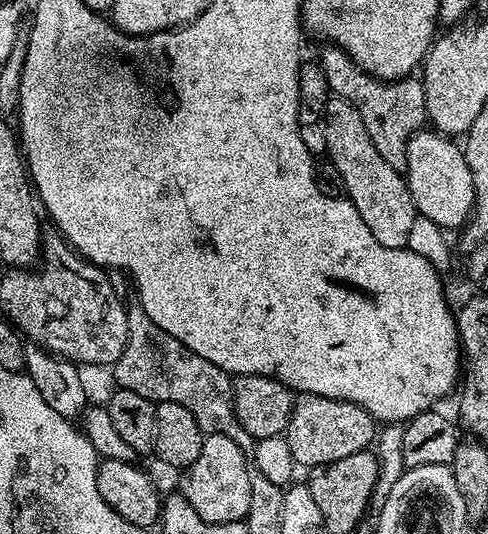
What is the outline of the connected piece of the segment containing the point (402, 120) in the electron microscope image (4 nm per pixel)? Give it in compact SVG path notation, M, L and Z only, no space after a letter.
M325 46L325 51L318 56L322 73L326 73L328 90L333 96L358 109L358 117L366 124L366 133L370 133L370 141L374 141L374 149L382 156L382 161L390 165L390 169L403 172L408 166L406 149L410 137L425 126L428 119L424 84L419 78L376 79L367 75L358 64L353 63L340 47Z

